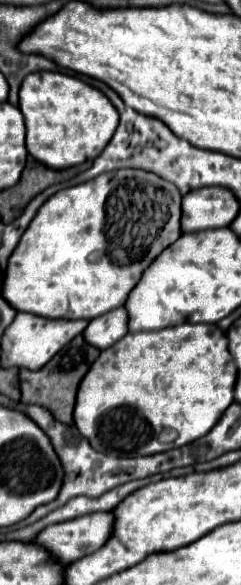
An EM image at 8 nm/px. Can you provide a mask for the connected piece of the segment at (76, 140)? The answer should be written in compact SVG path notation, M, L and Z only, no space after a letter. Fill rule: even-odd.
M54 71L30 73L22 81L20 111L26 121L26 149L28 153L52 169L68 169L84 161L96 159L112 139L120 115L110 99L90 87L88 83Z

